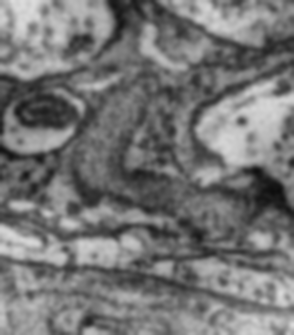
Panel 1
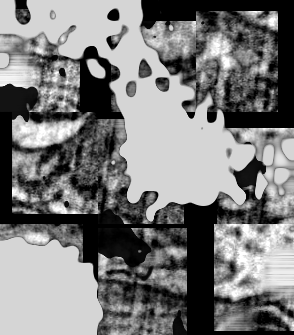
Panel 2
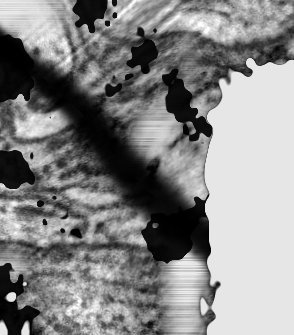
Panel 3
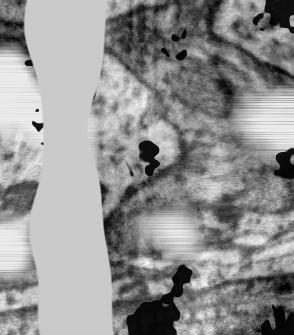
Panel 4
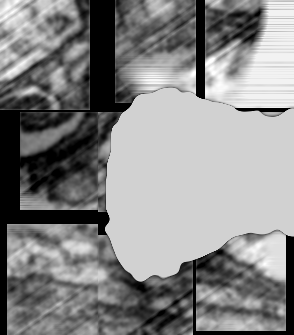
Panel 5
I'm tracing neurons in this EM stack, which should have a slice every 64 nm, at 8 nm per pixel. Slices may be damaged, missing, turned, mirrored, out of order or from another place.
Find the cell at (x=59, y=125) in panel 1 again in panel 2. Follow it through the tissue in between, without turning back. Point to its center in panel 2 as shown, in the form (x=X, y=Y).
(x=44, y=116)

